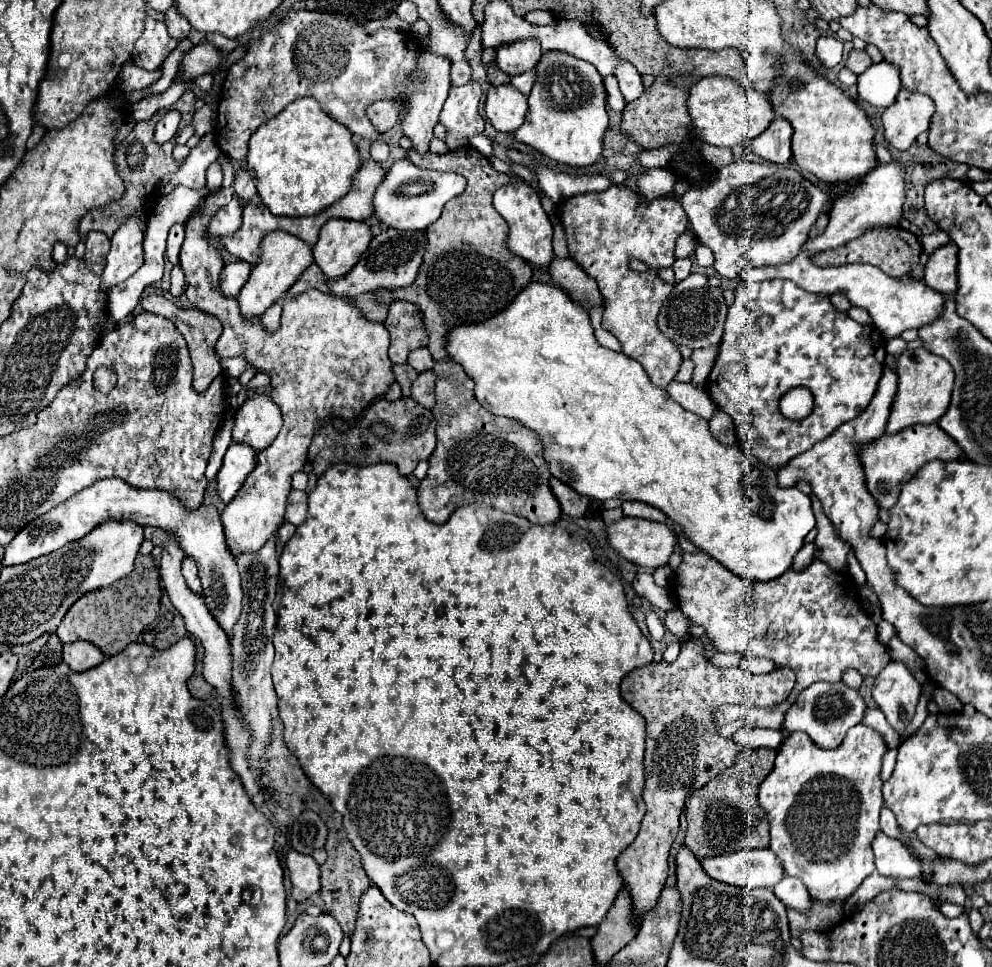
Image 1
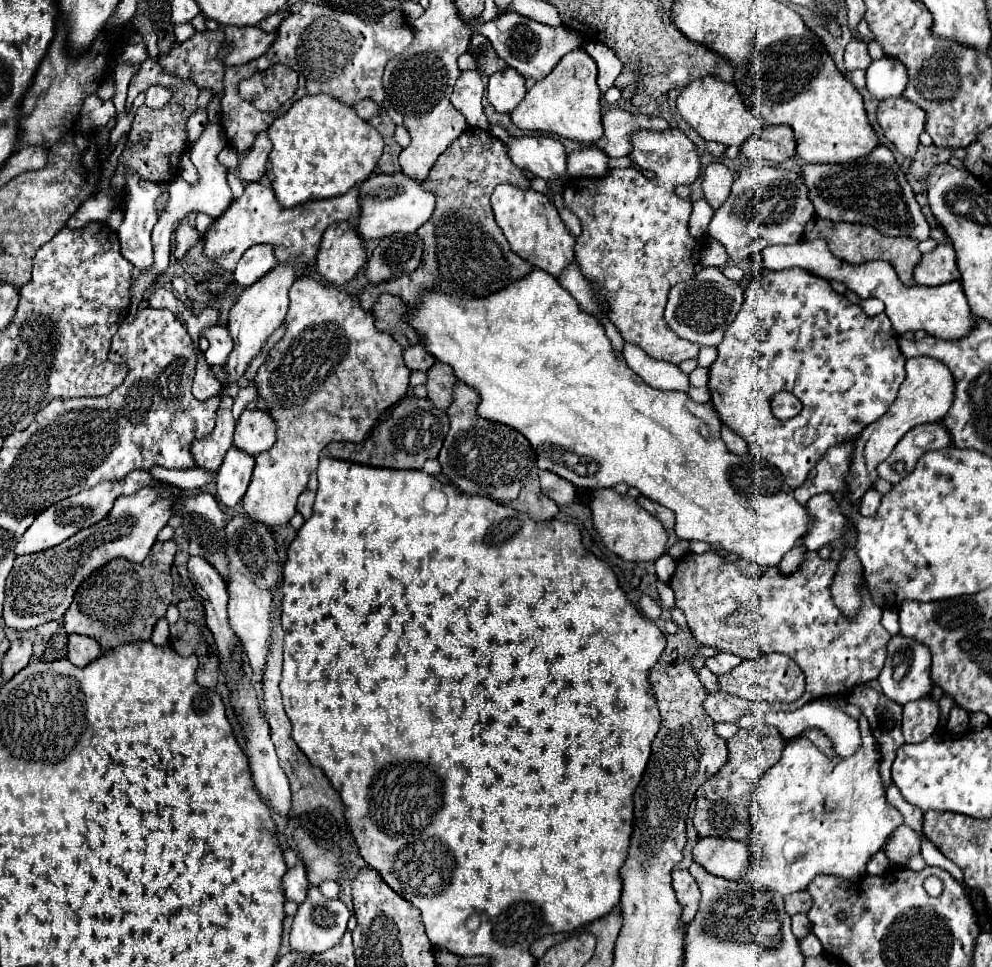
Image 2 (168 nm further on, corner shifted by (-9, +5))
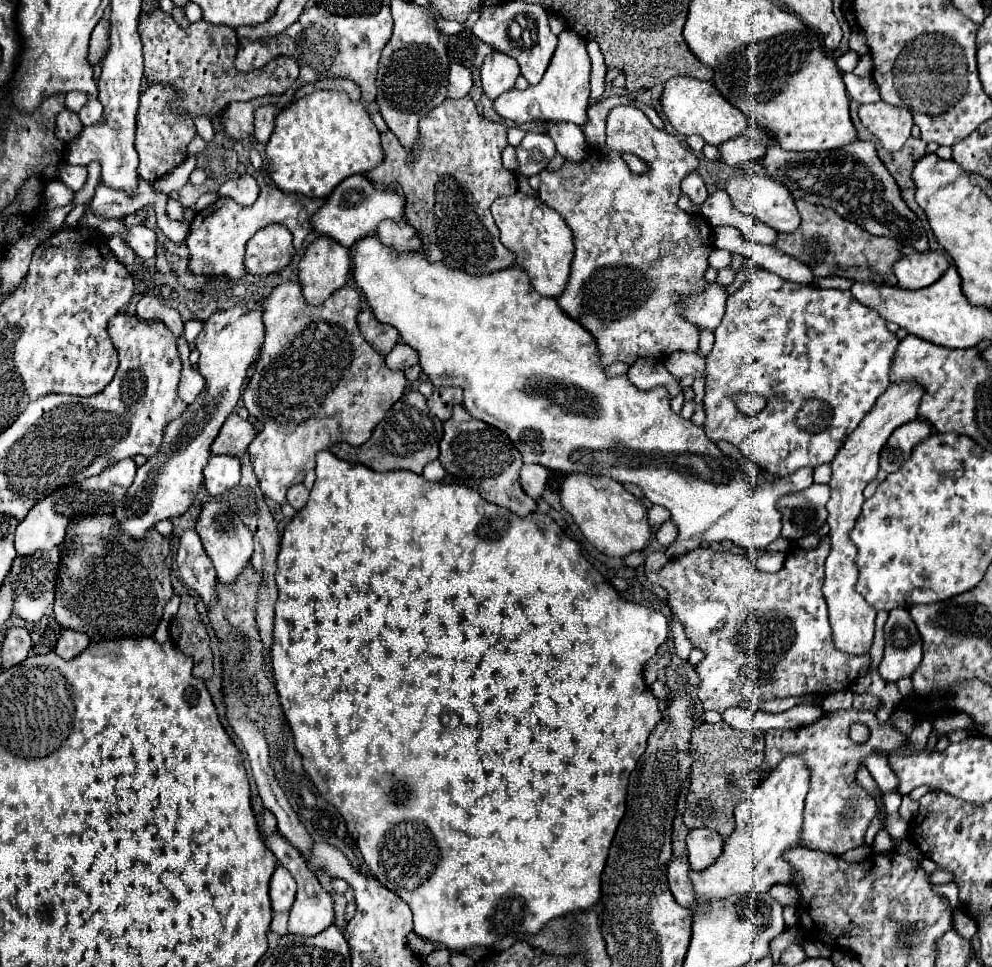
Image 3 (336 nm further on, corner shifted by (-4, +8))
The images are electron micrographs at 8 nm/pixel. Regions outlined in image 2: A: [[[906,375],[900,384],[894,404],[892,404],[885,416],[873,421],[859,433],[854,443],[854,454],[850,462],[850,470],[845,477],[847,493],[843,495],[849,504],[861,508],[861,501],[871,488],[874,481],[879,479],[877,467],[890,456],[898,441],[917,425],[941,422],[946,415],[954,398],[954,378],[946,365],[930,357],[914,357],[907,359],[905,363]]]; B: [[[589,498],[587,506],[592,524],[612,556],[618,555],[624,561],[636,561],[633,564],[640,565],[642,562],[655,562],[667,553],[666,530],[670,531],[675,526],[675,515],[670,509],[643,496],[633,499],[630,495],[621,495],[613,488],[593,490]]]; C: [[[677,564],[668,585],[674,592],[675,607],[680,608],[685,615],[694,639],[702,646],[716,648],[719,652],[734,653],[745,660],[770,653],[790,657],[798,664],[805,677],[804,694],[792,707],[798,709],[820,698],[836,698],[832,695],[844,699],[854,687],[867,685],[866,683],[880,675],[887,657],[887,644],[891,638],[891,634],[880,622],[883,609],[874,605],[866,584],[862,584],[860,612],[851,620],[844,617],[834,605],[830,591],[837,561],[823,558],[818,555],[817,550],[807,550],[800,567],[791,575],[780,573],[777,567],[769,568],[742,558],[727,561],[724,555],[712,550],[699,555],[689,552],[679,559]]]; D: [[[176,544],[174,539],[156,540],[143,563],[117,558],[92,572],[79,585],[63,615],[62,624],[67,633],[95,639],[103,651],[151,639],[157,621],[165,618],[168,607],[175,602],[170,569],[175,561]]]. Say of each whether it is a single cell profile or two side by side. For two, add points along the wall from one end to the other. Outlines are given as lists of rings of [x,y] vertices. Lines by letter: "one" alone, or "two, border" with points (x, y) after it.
A: one
B: two, border (637, 499), (637, 502), (665, 530)
C: one
D: one

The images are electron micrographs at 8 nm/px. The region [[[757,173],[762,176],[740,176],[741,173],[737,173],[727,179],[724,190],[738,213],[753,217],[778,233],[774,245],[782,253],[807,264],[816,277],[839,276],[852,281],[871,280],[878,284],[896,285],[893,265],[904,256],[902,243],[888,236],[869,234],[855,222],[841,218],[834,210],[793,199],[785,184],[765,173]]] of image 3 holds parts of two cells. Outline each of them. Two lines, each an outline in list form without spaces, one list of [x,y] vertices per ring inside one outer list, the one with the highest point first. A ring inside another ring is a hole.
[[[737,173],[732,178],[727,179],[724,190],[730,196],[731,205],[738,213],[757,219],[778,234],[792,234],[800,226],[801,217],[791,192],[782,182],[773,180],[765,173],[757,173],[762,176],[757,176],[757,174],[740,176],[741,173]]]
[[[795,199],[795,206],[801,223],[792,234],[778,234],[774,245],[782,253],[807,264],[816,277],[839,276],[852,281],[871,280],[878,284],[896,285],[893,265],[904,256],[902,243],[888,236],[869,234],[855,222],[844,220],[834,210],[823,206],[801,199]]]

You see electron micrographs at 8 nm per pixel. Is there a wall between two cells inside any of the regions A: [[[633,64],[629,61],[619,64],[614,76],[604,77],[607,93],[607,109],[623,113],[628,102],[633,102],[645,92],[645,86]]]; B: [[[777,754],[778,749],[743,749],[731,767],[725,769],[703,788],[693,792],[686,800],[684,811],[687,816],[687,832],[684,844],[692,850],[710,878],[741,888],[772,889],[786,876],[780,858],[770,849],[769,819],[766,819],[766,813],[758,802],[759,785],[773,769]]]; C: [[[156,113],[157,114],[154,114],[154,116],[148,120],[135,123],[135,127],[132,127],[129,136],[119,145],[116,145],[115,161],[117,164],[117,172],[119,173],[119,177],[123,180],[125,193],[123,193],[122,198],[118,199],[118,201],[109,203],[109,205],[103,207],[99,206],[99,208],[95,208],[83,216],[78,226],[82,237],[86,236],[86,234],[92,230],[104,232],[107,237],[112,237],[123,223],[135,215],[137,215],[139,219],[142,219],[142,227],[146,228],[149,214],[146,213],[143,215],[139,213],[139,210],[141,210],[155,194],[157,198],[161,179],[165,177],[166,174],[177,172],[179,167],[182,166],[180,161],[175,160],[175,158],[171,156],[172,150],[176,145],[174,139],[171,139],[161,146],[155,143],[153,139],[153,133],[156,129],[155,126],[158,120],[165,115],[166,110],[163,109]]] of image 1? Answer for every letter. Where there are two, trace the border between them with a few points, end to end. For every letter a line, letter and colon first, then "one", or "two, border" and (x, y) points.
A: two, border (614, 76), (616, 77), (620, 92), (627, 102)
B: two, border (769, 848), (741, 848), (729, 853), (704, 857), (700, 861)
C: one

